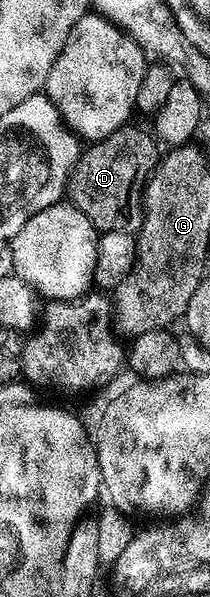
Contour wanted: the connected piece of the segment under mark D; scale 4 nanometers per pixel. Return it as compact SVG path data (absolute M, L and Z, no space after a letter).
M130 127L115 130L105 138L95 139L89 145L92 147L89 150L87 147L81 153L72 175L68 178L67 201L76 206L78 212L86 216L86 220L90 220L97 232L128 230L135 227L142 217L142 194L138 189L141 181L140 170L148 172L156 165L157 143L151 133L142 134Z

